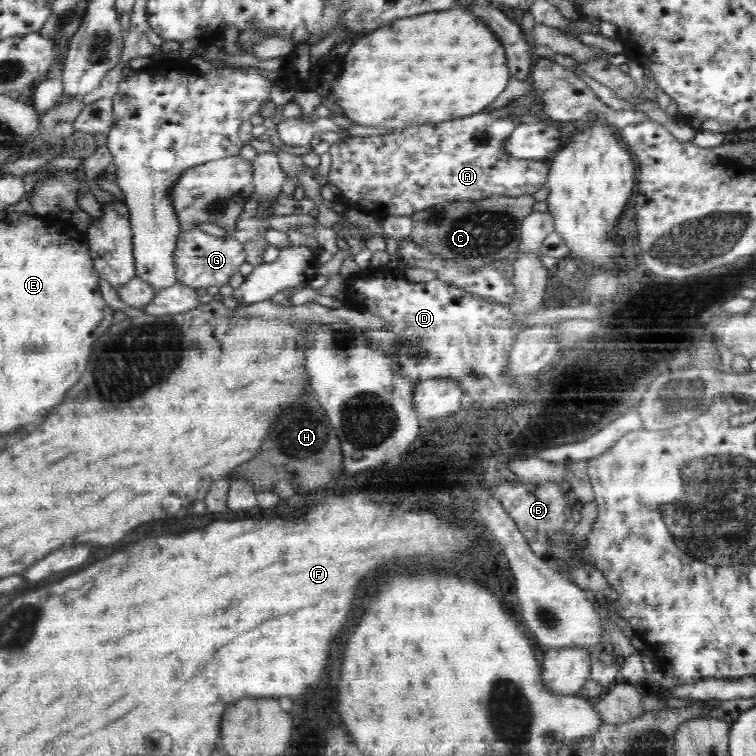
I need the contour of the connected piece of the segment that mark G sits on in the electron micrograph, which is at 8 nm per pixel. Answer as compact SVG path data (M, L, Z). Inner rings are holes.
M195 225L189 231L181 231L175 251L173 252L174 267L178 283L192 289L207 289L211 286L229 285L232 276L240 276L240 268L244 268L246 253L244 245L230 236L216 237L202 231Z

